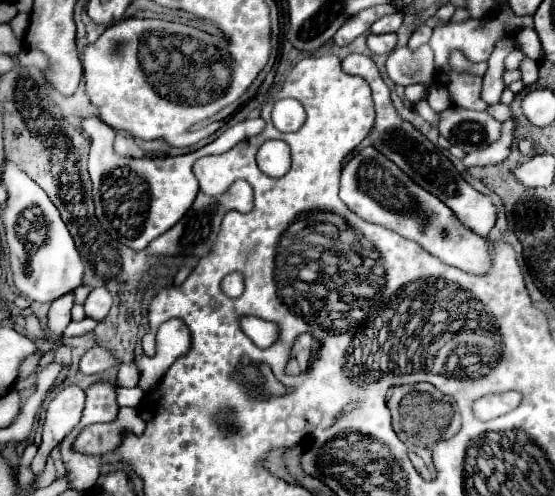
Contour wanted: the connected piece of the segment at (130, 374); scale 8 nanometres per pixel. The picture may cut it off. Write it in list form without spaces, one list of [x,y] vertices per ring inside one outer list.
[[[134,362],[121,364],[117,376],[116,385],[119,387],[133,388],[138,385],[139,371]]]

